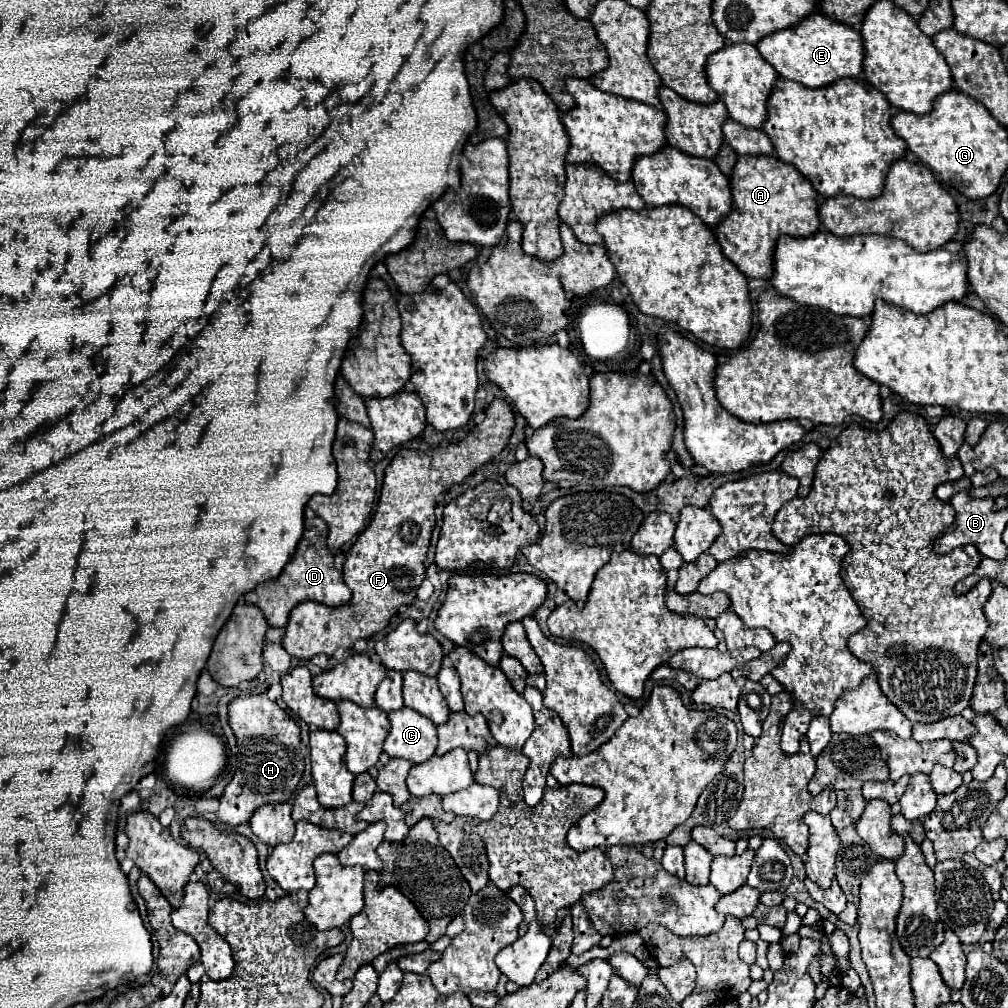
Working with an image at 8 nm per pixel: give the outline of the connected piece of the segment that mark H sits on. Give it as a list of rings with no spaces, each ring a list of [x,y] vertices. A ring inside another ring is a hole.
[[[265,693],[237,697],[229,705],[229,725],[237,737],[239,759],[233,779],[227,783],[217,817],[229,825],[249,823],[257,807],[265,803],[285,803],[295,797],[303,775],[303,755],[299,725]]]

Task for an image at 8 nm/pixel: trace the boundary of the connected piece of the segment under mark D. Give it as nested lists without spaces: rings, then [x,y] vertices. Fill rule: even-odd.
[[[319,517],[307,519],[303,537],[291,563],[287,563],[277,579],[257,585],[243,599],[247,605],[257,605],[265,613],[265,619],[271,627],[285,627],[291,609],[303,601],[317,601],[329,607],[345,605],[351,599],[351,589],[345,585],[341,571],[333,565],[333,553],[327,547],[327,525]]]

